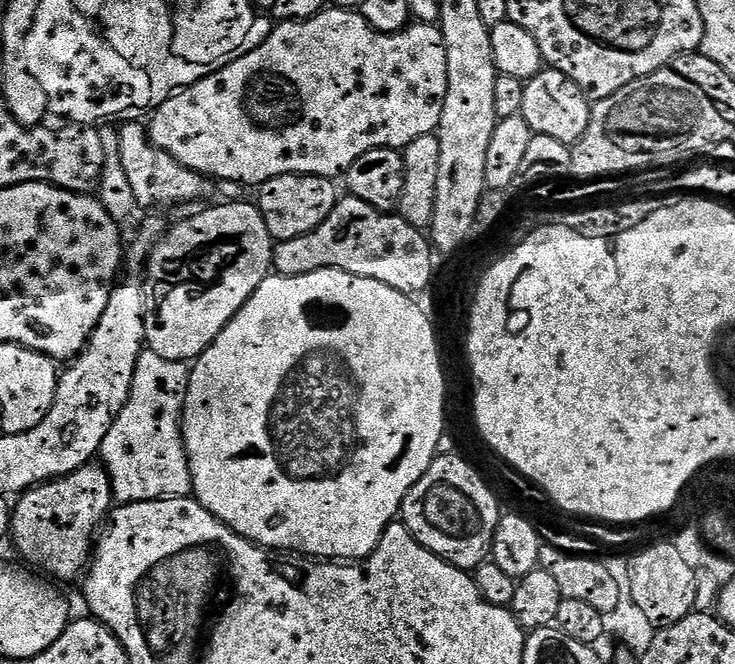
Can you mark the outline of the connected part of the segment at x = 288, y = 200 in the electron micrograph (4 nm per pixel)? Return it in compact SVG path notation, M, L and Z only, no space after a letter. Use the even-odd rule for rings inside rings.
M279 176L259 185L258 207L273 241L298 238L312 232L322 221L327 220L338 199L332 184L335 183L326 176Z

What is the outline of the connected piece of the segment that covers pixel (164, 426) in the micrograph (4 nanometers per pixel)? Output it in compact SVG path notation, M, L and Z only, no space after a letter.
M150 350L138 358L132 392L128 401L112 421L110 430L98 453L103 467L112 480L117 501L134 504L138 500L171 500L174 496L192 496L192 470L188 465L188 452L184 448L184 400L188 393L189 369L179 360L167 360Z

